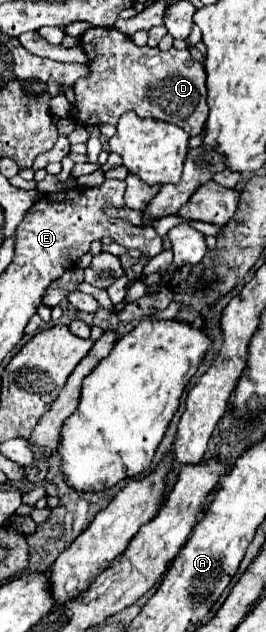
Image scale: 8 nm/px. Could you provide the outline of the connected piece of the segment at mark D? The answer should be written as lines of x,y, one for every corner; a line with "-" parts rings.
90,28
80,36
80,44
88,56
88,64
92,68
92,74
80,82
74,84
76,104
72,110
72,116
80,120
80,124
102,124
110,122
116,124
118,118
124,112
136,112
142,118
156,118
172,124
180,124
188,132
188,136
198,136
206,124
208,118
208,90
206,90
206,74
204,66
196,60
192,60
188,48
178,50
170,48
168,52
160,52
158,48
150,46
136,46
130,36
118,32
116,28

